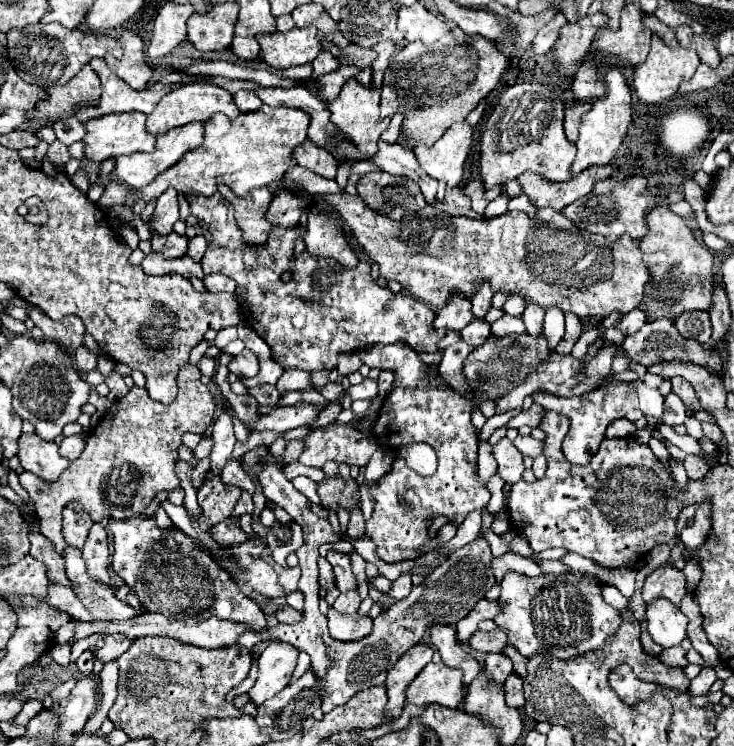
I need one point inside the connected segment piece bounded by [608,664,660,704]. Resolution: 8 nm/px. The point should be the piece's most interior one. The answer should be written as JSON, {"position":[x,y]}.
{"position":[622,680]}

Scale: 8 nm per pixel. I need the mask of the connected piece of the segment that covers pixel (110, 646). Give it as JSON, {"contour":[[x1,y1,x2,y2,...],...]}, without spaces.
{"contour":[[114,634,104,640,102,648,92,650,92,654,94,654,94,660,98,660,98,662,110,662,110,660,116,660,120,654,124,654,130,646,132,646,130,638]]}

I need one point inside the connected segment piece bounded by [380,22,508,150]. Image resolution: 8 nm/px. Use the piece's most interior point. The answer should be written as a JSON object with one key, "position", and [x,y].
{"position":[432,89]}

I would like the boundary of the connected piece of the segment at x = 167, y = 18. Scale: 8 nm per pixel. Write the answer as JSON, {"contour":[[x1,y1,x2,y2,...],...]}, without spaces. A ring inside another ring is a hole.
{"contour":[[166,2,154,20,154,32,146,50,150,62,168,56,180,42,186,40,186,20,194,14,190,4]]}

